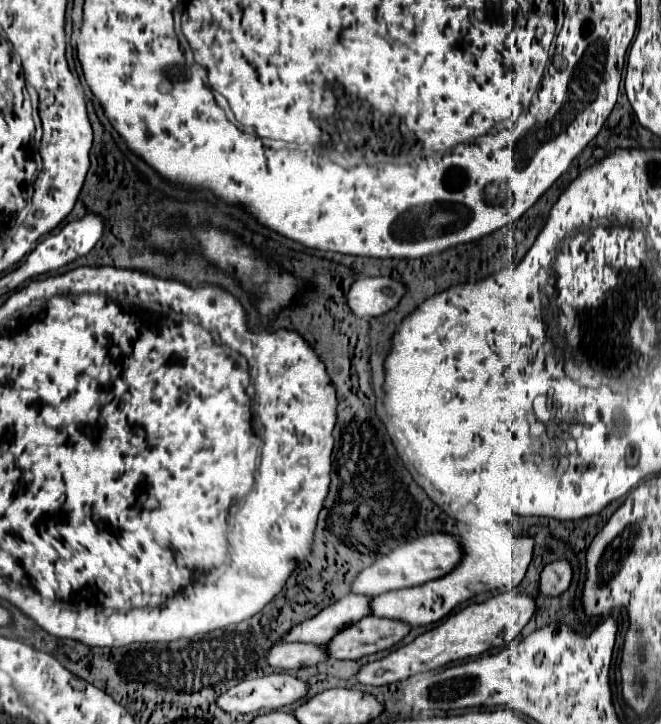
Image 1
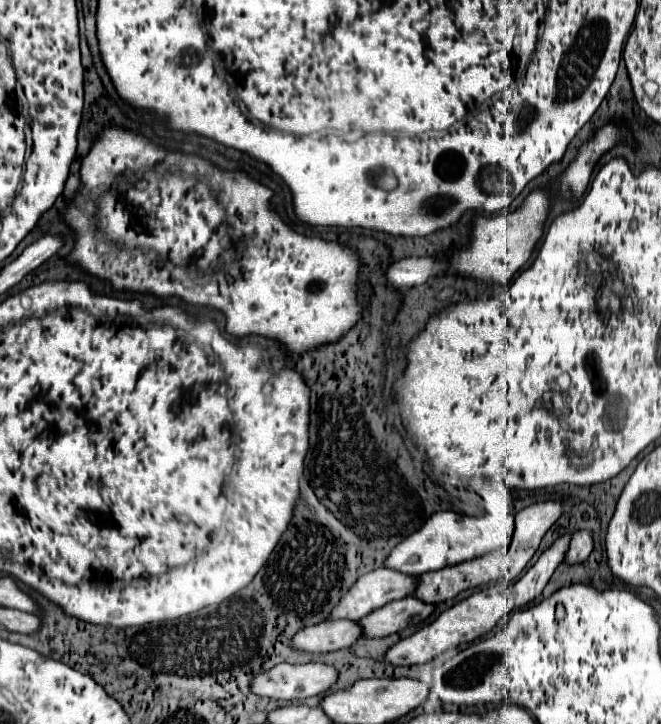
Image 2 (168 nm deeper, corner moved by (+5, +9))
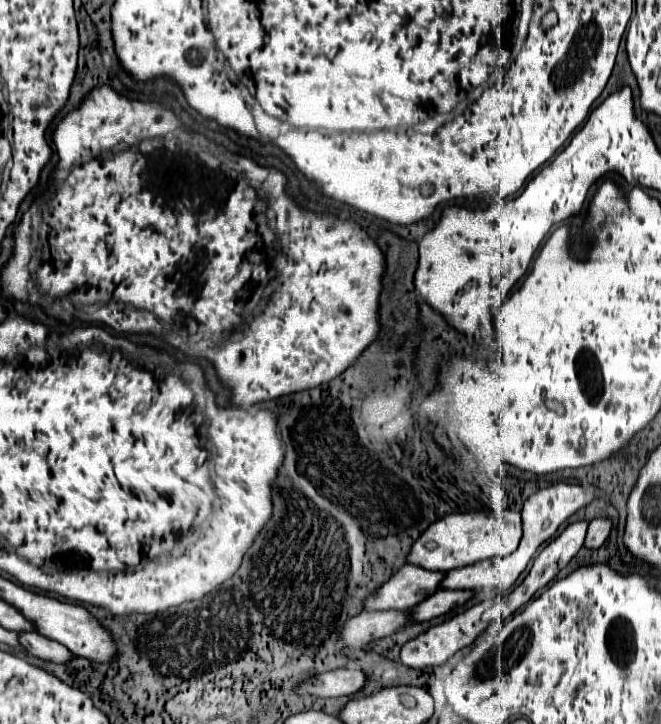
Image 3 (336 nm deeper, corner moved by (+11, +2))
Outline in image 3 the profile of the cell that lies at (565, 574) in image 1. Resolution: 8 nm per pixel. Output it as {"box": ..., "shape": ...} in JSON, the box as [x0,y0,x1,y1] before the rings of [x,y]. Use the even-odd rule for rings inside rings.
{"box":[584,518,612,548],"shape":[[[594,518],[590,522],[584,546],[586,548],[600,548],[606,542],[606,538],[610,536],[610,530],[612,530],[612,520],[610,518]]]}

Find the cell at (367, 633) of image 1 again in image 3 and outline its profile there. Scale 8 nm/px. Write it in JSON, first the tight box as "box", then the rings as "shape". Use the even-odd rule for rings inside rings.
{"box":[412,590,470,622],"shape":[[[438,590],[436,594],[432,594],[424,602],[420,602],[416,608],[412,608],[412,618],[414,618],[414,622],[432,620],[432,618],[436,618],[440,614],[446,614],[454,606],[462,606],[464,602],[468,602],[468,598],[470,598],[470,592]]]}

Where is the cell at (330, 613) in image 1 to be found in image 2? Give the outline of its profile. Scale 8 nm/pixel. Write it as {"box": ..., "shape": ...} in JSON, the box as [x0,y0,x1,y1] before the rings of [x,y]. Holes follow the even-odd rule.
{"box":[330,569,416,619],"shape":[[[374,569],[366,575],[362,575],[354,587],[350,587],[350,591],[338,601],[338,607],[334,607],[334,611],[330,611],[330,619],[362,619],[366,617],[370,611],[396,601],[396,599],[404,599],[406,595],[410,595],[414,591],[414,583],[416,577],[392,571],[392,569]]]}

